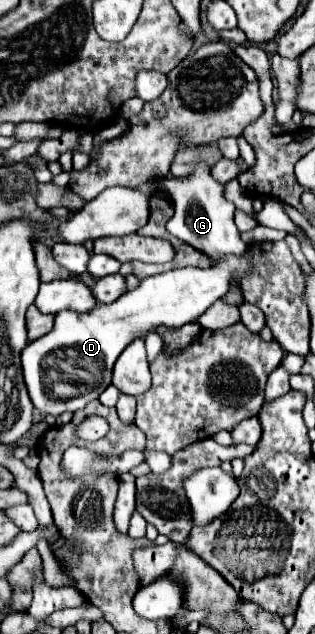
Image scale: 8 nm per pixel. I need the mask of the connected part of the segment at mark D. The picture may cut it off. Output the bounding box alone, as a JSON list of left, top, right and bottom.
[22,250,250,416]

